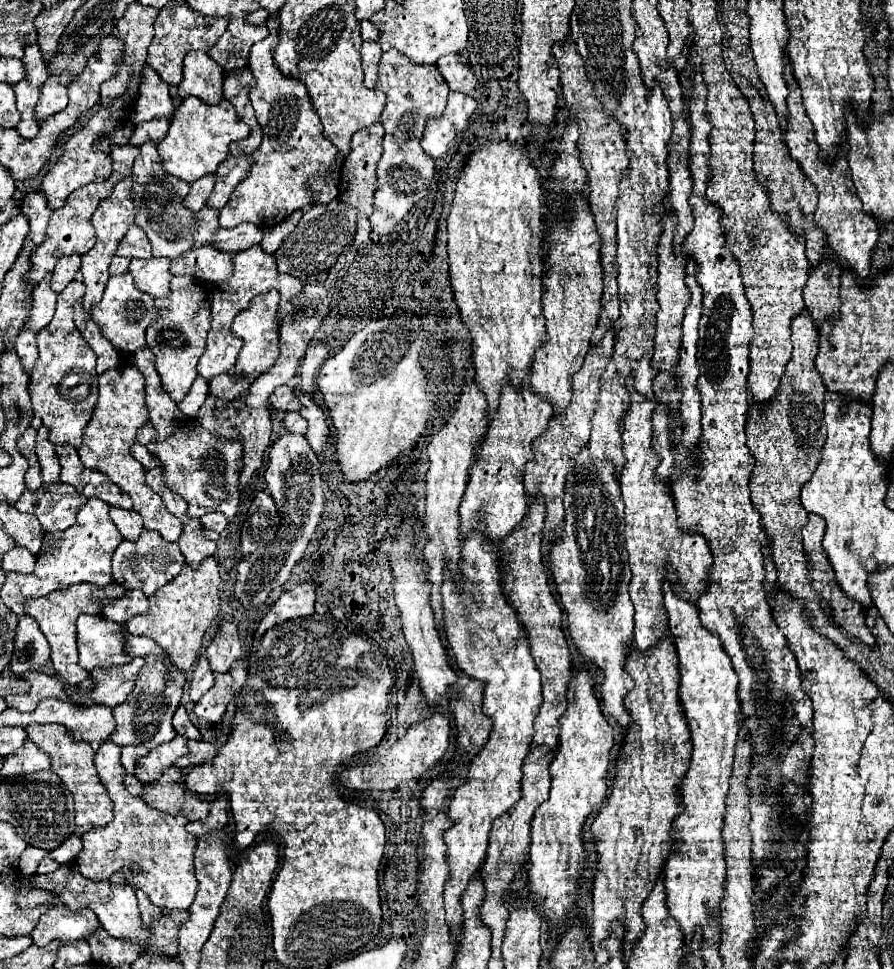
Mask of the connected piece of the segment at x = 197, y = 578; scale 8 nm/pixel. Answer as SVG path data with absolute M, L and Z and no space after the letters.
M213 555L203 559L197 569L185 563L181 573L169 581L169 585L163 585L153 597L149 597L149 613L127 621L127 631L131 635L145 635L155 639L155 643L169 653L177 669L189 671L199 655L203 633L219 613L219 585L219 563Z

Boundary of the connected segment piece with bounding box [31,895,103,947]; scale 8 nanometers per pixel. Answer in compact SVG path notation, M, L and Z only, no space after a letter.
M55 895L55 907L41 915L39 923L31 931L31 937L37 947L45 947L49 941L55 939L67 945L67 943L89 941L89 937L101 929L103 927L91 909L81 909L73 913L65 909L59 897Z

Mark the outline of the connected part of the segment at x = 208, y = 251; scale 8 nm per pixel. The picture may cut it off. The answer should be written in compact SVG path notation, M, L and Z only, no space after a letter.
M199 247L171 263L171 275L193 275L210 284L220 284L233 275L233 253L215 247Z

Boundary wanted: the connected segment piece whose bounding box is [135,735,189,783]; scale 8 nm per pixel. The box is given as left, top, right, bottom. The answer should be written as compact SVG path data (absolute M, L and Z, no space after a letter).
M175 735L169 743L149 751L149 755L141 757L137 761L137 769L135 769L135 777L143 783L151 783L157 781L165 769L173 767L177 763L179 757L187 755L189 747L187 747L187 739L181 735Z

